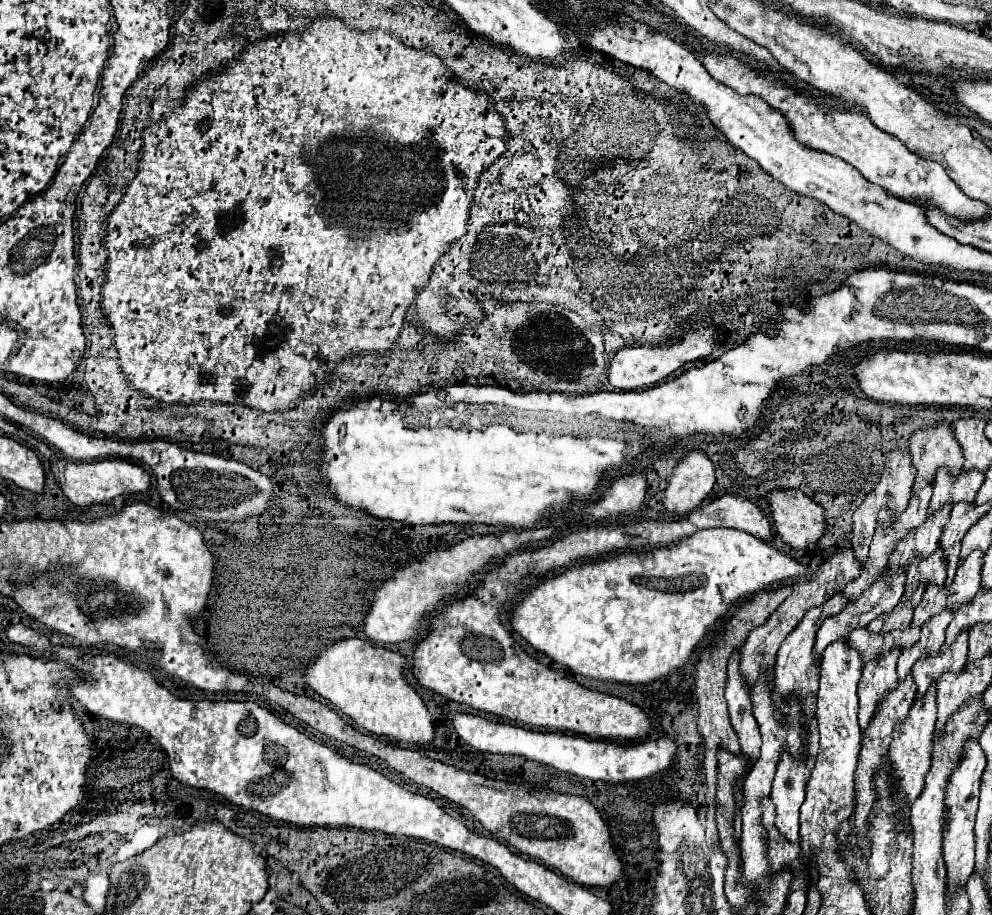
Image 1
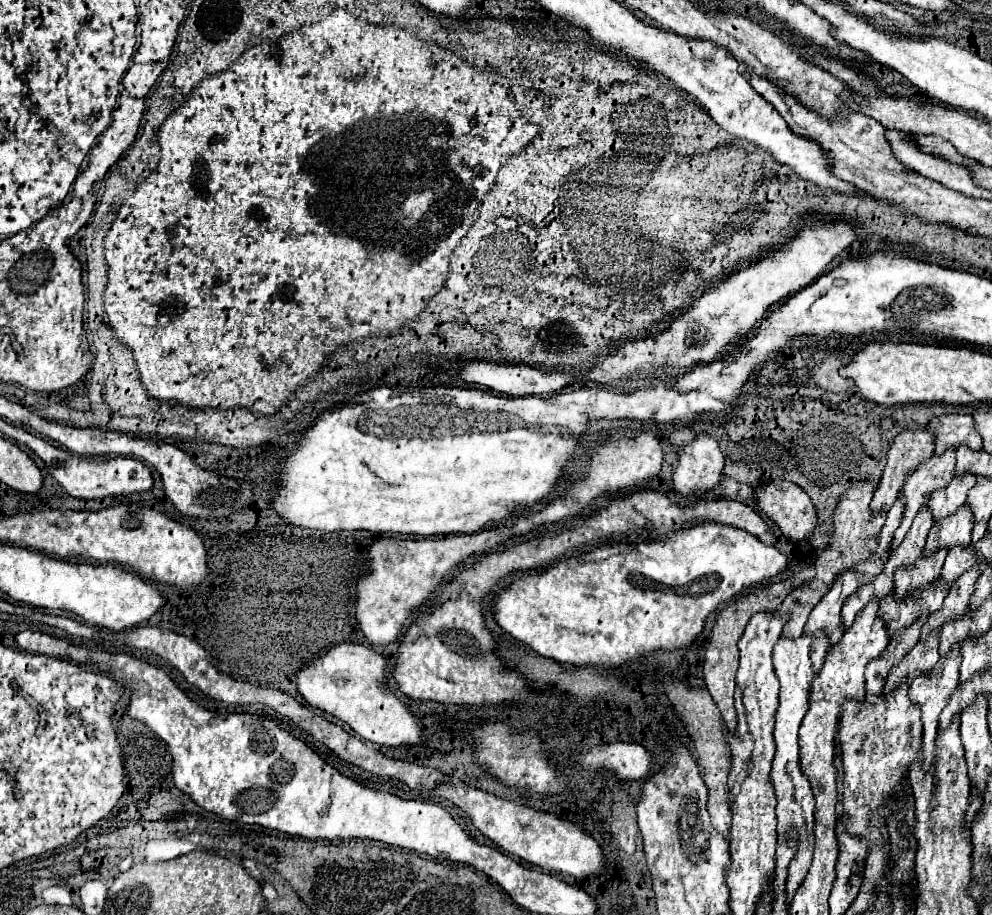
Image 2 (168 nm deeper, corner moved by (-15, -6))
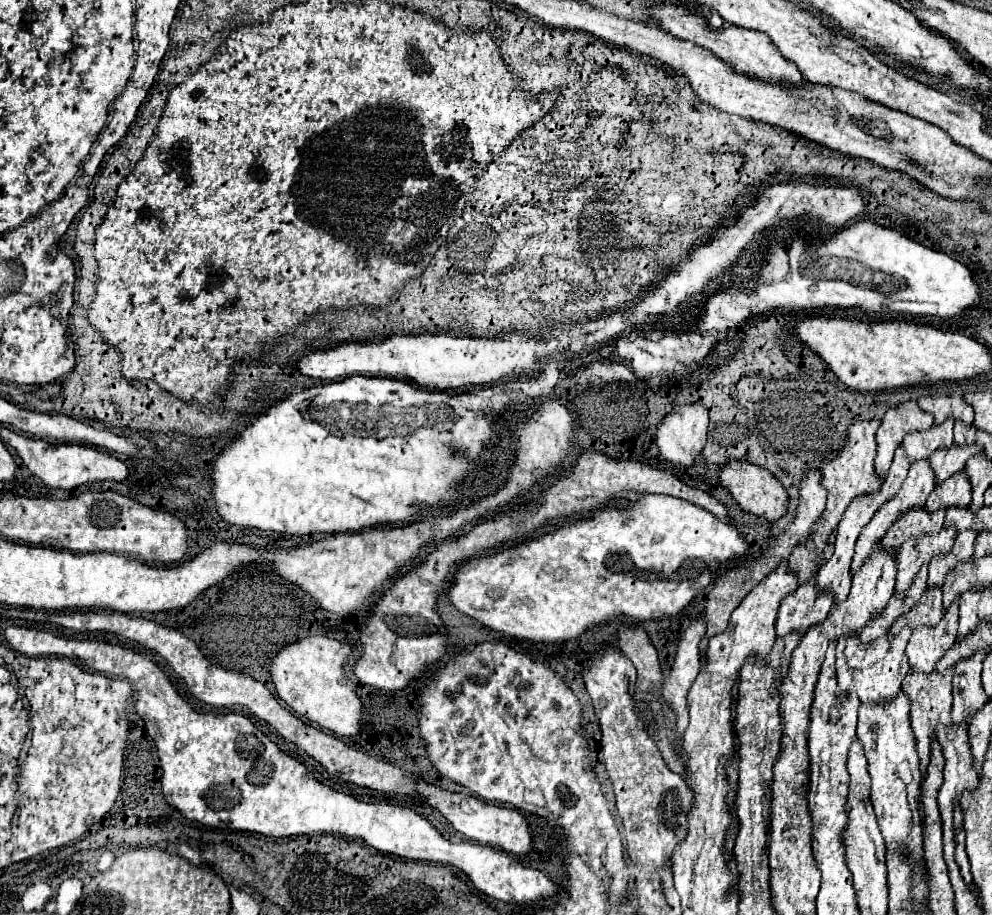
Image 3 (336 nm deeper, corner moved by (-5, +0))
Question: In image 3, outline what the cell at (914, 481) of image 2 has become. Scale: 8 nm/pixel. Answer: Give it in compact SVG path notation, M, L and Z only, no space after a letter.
M954 418L944 420L942 424L932 424L926 432L912 432L902 440L902 446L906 448L906 454L910 462L916 462L920 458L930 458L938 448L950 448L952 440L952 428Z

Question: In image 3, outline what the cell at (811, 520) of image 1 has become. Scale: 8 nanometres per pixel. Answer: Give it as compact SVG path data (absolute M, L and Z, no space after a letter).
M730 460L724 466L720 466L718 480L744 512L750 512L766 520L778 520L786 512L788 494L784 492L784 486L778 480L774 480L774 474L768 472L766 468L760 468L746 460Z

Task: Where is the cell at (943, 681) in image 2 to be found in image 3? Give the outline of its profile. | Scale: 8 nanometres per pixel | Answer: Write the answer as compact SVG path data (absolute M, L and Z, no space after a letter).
M958 600L950 604L944 618L934 628L914 628L906 646L906 656L916 672L930 674L944 652L954 644L958 630Z

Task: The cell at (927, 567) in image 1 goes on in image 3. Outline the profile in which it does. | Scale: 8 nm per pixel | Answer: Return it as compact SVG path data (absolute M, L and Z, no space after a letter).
M966 470L956 472L954 476L950 476L948 480L944 480L934 488L930 500L926 500L926 510L934 512L938 508L950 508L950 506L964 508L966 504L970 504L970 492L972 486L968 482Z

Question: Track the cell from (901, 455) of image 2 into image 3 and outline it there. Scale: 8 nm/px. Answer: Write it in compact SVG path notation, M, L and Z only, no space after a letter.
M908 400L894 408L888 408L882 418L882 426L876 432L876 444L878 444L876 472L880 476L886 476L894 458L894 452L904 440L904 436L910 432L928 430L932 424L934 424L934 416L930 416L928 412L922 412L916 400Z

